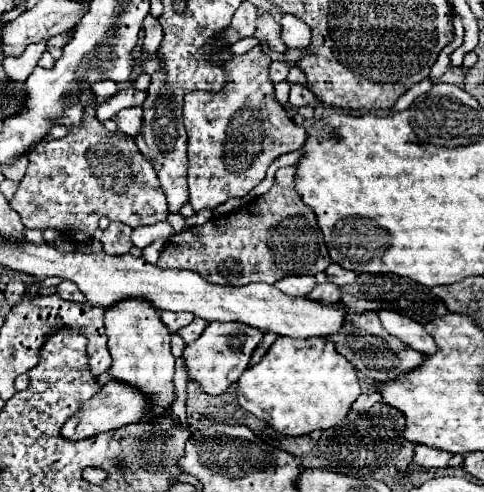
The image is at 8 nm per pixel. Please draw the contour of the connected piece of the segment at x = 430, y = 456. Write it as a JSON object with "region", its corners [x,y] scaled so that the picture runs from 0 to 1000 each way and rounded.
{"region":[[[862,902],[857,911],[857,931],[853,931],[866,947],[899,947],[899,951],[915,951],[915,947],[928,947],[928,935],[932,935],[932,923],[928,919],[915,919],[915,915],[903,915],[903,911],[890,911],[890,907],[878,907],[878,902]]]}

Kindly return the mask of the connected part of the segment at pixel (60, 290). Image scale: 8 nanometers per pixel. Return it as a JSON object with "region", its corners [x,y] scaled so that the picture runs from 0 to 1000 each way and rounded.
{"region":[[[130,569],[122,581],[118,581],[118,598],[134,610],[147,610],[147,614],[171,614],[171,593],[163,593],[163,585],[155,585],[155,577]]]}

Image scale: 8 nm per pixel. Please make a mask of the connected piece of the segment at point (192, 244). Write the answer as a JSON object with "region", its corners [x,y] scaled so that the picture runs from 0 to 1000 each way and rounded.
{"region":[[[610,337],[576,341],[564,382],[519,407],[506,423],[469,439],[436,443],[419,459],[395,459],[345,488],[329,545],[399,549],[436,577],[506,581],[519,573],[568,577],[597,553],[576,541],[622,541],[622,557],[671,553],[684,537],[651,431],[626,415],[610,382]]]}

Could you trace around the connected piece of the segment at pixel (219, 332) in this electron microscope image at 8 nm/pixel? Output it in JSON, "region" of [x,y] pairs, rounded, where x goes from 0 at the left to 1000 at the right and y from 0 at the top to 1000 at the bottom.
{"region":[[[432,659],[432,667],[424,667],[424,675],[403,695],[386,699],[378,715],[382,740],[390,748],[390,768],[407,776],[428,801],[461,801],[477,776],[494,772],[543,683],[548,675],[510,667],[502,659]]]}

